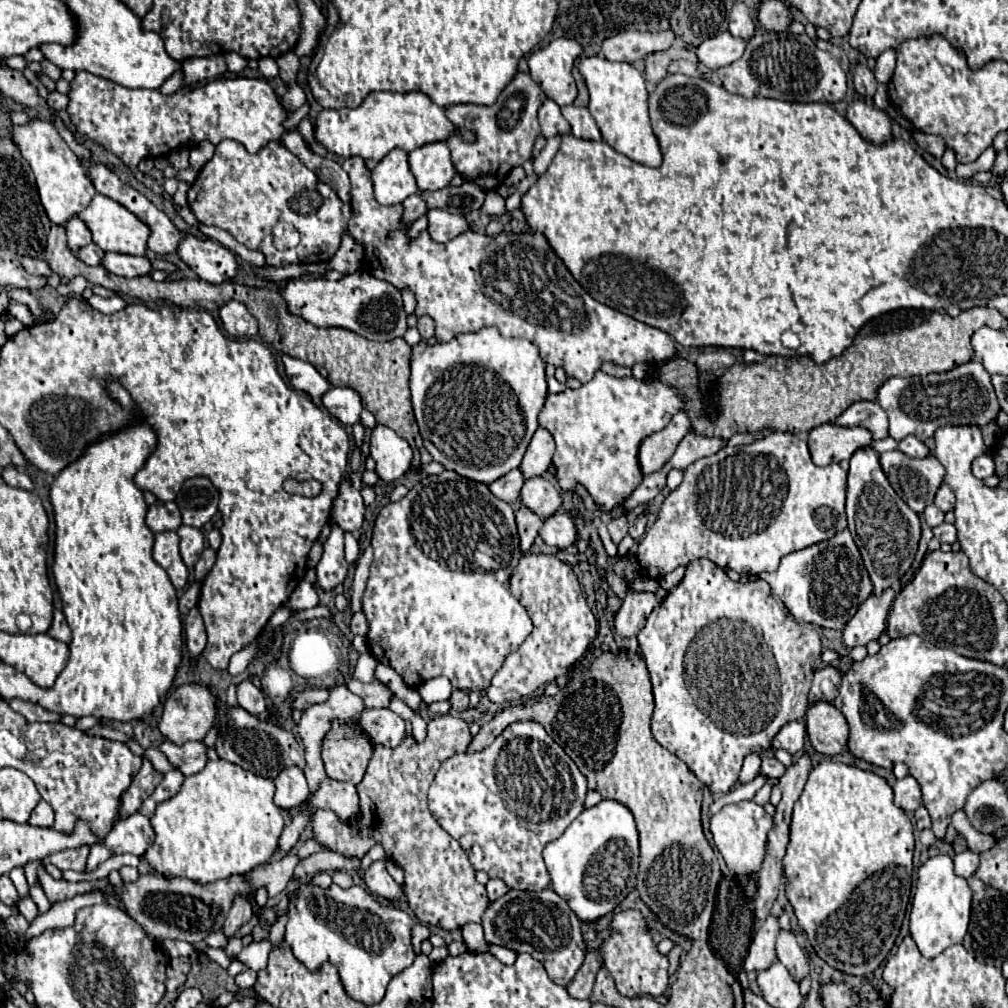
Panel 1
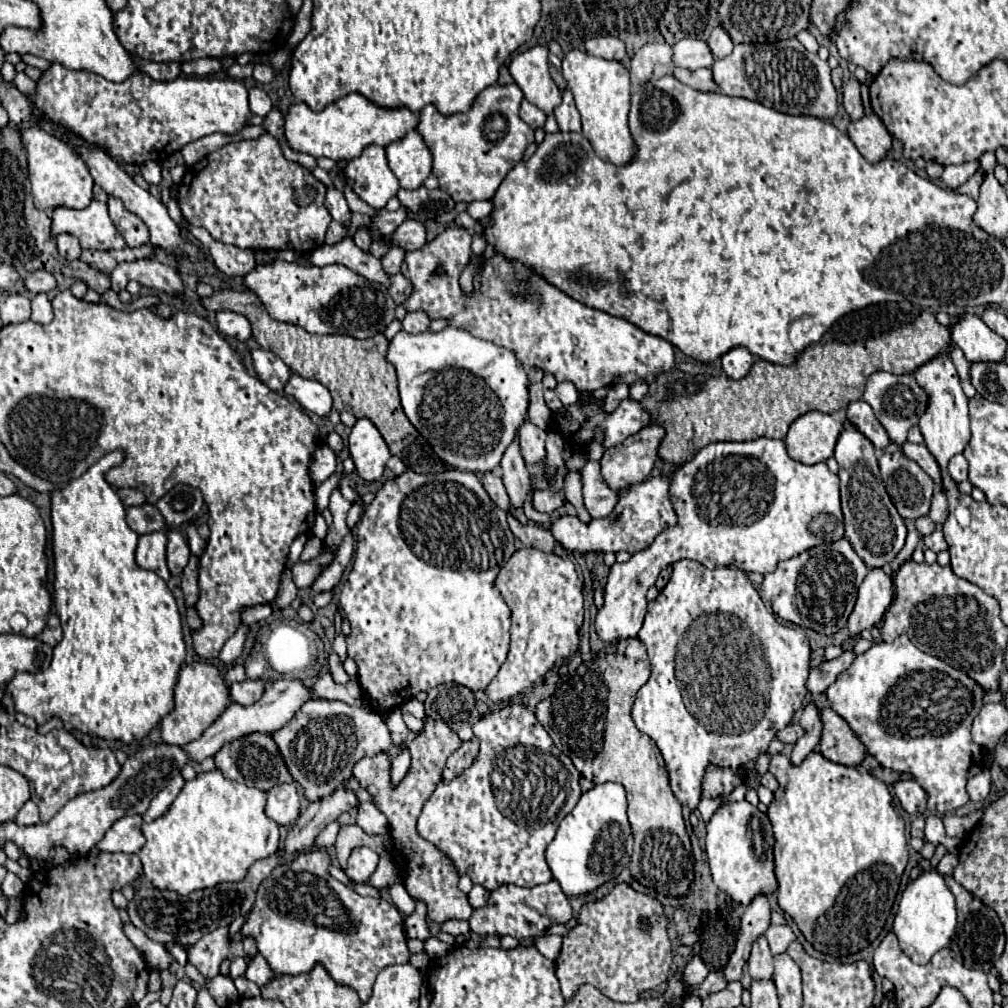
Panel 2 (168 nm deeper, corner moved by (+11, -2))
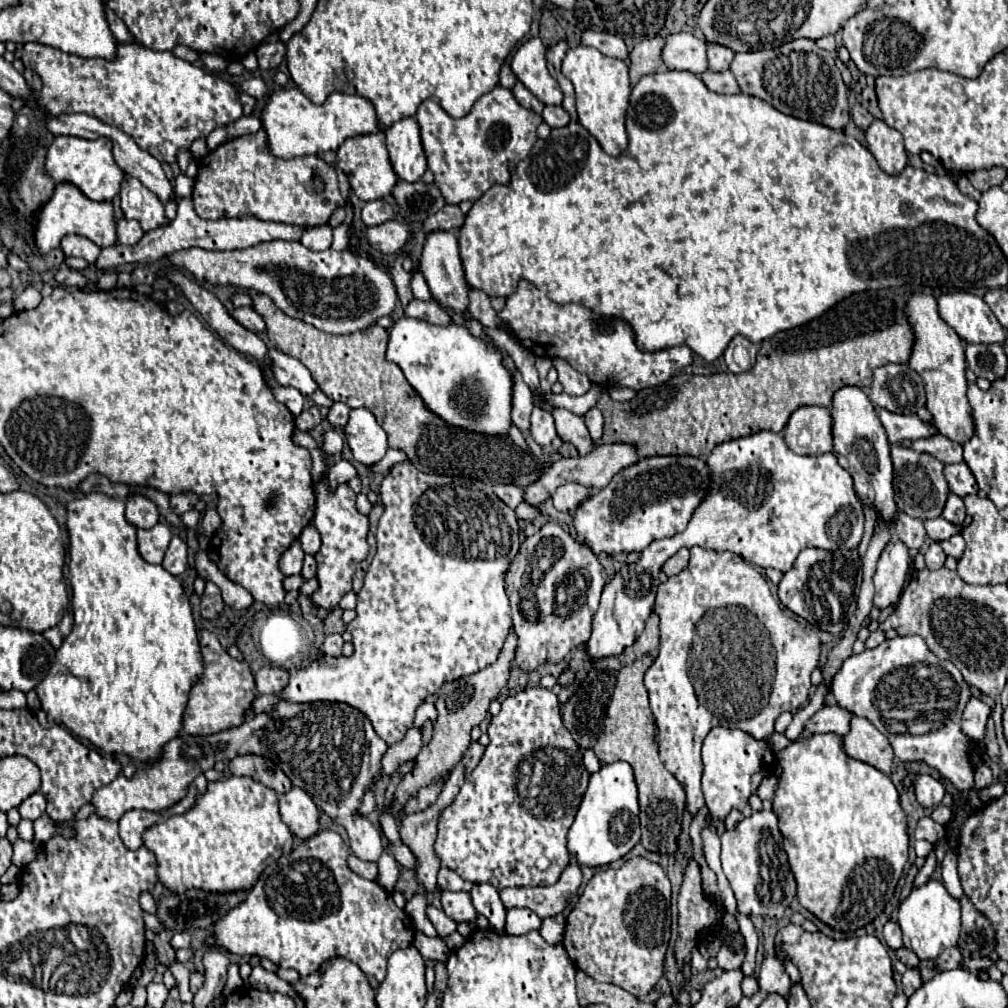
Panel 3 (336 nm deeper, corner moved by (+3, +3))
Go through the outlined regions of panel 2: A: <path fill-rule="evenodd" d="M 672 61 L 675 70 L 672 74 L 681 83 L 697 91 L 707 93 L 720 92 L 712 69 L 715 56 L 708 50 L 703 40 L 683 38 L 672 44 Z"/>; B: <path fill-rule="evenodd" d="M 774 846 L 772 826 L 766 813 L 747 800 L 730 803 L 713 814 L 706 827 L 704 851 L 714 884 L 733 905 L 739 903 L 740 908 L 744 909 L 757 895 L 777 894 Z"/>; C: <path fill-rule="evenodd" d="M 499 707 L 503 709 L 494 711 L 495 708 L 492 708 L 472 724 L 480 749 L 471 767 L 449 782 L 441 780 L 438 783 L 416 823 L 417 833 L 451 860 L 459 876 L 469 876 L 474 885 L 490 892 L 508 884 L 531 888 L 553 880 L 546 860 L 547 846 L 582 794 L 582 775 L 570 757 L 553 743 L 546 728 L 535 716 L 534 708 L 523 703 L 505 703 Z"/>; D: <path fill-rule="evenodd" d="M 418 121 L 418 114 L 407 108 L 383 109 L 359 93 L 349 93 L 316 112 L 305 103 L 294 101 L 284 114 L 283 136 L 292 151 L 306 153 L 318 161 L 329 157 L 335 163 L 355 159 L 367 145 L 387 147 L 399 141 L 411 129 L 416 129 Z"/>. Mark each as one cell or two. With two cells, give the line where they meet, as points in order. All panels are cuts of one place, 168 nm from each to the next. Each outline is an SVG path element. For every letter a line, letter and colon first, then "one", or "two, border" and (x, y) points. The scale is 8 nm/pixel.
A: two, border (675, 68), (677, 66), (691, 70), (702, 67), (709, 68)
B: one
C: one
D: one

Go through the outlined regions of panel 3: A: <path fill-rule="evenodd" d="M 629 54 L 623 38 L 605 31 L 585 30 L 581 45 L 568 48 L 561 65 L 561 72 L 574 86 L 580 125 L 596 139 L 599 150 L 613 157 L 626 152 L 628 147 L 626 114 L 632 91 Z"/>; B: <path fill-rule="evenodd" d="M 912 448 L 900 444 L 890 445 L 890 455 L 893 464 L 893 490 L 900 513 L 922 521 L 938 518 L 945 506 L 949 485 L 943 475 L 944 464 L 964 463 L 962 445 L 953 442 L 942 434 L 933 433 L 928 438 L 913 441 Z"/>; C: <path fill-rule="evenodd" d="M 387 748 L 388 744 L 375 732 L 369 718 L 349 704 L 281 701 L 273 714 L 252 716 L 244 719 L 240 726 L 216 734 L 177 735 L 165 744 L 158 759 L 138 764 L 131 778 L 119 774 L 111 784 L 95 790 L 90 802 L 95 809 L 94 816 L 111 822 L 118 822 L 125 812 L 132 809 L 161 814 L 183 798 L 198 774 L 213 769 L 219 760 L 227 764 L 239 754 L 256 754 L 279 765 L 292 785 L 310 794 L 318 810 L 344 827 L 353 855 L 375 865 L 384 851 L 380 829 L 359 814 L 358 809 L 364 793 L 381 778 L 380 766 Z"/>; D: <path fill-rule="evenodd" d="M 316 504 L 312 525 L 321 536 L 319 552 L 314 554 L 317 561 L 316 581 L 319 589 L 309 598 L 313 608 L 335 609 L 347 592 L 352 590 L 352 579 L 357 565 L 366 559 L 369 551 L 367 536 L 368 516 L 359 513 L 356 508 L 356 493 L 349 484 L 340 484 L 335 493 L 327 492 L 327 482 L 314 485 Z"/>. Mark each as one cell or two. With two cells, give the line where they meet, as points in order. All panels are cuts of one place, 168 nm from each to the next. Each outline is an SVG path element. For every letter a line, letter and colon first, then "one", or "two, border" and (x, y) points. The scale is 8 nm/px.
A: two, border (581, 45), (595, 47), (606, 55), (618, 57), (627, 62)
B: two, border (911, 449), (930, 453), (943, 464)
C: one
D: one

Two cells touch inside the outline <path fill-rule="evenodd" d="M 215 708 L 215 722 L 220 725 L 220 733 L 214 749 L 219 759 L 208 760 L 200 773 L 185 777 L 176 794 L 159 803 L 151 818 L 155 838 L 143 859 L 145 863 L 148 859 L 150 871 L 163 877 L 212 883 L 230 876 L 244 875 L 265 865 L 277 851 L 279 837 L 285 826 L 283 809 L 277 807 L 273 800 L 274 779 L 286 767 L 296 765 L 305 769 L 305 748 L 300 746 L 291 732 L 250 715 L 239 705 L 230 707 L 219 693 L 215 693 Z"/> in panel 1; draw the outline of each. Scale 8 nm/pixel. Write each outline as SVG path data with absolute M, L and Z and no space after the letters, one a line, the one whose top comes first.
M215 693L215 708L215 722L220 725L220 733L218 733L214 749L219 759L234 763L250 773L273 780L286 767L296 765L305 769L305 748L300 746L291 732L288 733L281 726L250 715L239 705L230 707L224 701L223 695L219 693Z
M222 759L208 760L204 769L194 776L184 778L180 789L159 803L151 818L155 838L143 859L150 863L150 871L163 877L181 877L199 883L212 883L234 875L244 875L272 859L278 849L284 819L283 809L277 807L273 797L275 784L255 773L250 773L234 763Z

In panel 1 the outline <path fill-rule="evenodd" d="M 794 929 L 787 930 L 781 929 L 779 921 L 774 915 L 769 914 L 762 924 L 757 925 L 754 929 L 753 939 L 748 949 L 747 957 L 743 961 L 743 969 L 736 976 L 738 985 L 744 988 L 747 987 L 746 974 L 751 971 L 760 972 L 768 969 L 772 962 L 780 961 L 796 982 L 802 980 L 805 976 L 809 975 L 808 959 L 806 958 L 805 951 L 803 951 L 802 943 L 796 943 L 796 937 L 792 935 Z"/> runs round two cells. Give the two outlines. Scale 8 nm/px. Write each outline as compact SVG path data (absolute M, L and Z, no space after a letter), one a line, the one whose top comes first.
M769 914L762 924L754 929L753 939L743 961L743 969L736 976L738 985L747 987L746 974L751 971L760 972L768 969L772 962L777 961L775 941L781 927L774 915Z
M780 929L775 941L777 961L780 961L796 982L809 975L808 959L803 951L802 943L796 943L792 935L794 929Z

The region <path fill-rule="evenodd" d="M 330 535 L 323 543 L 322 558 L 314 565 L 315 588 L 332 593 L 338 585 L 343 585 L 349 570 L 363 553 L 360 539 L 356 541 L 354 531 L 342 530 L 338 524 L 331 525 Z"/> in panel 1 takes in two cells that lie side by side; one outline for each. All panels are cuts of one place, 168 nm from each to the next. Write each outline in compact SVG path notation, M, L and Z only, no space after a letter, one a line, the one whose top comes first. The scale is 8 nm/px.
M338 524L331 525L330 535L323 543L322 558L314 565L315 588L332 593L338 585L343 585L349 570L345 558L345 530Z
M346 531L344 535L345 558L350 566L354 566L360 555L363 553L360 549L360 539L356 541L352 535L355 535L354 531Z

